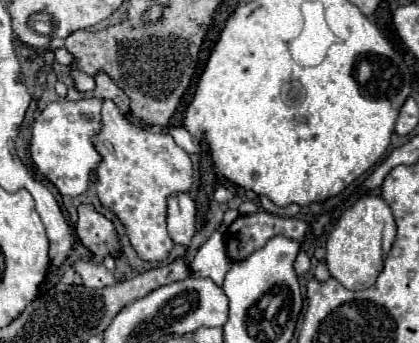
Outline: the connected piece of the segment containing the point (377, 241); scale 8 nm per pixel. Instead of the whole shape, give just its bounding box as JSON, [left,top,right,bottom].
[326,195,396,289]

